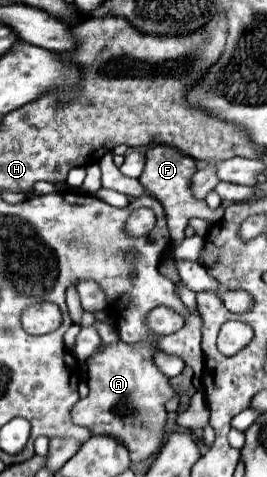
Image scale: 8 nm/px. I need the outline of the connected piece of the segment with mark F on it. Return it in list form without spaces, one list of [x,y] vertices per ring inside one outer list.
[[[158,144],[158,146],[150,146],[146,152],[146,166],[140,174],[140,184],[154,196],[158,198],[162,204],[164,204],[164,210],[166,210],[166,216],[168,216],[168,228],[170,228],[170,238],[172,238],[172,244],[178,246],[182,240],[184,240],[184,228],[188,226],[188,220],[190,218],[202,218],[206,222],[218,222],[224,214],[224,206],[220,208],[210,208],[204,200],[198,200],[194,198],[192,190],[190,190],[190,184],[192,184],[192,176],[196,174],[198,166],[196,166],[196,160],[188,154],[182,154],[178,148],[174,146],[164,146],[164,144]]]

